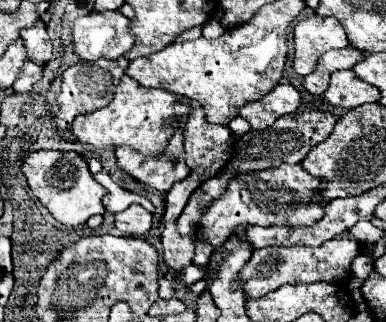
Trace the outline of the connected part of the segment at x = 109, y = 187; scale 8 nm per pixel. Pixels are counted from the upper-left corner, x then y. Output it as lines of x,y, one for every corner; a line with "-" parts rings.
97,172
93,174
93,178
107,190
107,194
103,196
103,206
107,208
107,212
123,212
125,208
129,208
131,204
135,204
135,194
129,190
123,190
121,186
117,186
107,172

